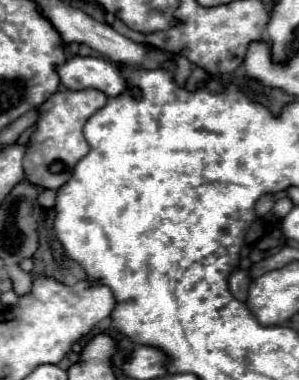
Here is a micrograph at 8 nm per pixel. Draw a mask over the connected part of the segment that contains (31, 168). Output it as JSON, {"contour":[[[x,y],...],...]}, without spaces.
{"contour":[[[82,89],[82,91],[56,91],[46,103],[36,107],[38,109],[38,119],[34,123],[36,131],[30,135],[24,155],[24,175],[32,185],[44,189],[58,189],[70,179],[74,165],[88,151],[82,127],[90,115],[94,115],[100,107],[104,107],[104,103],[106,95],[102,91]]]}

